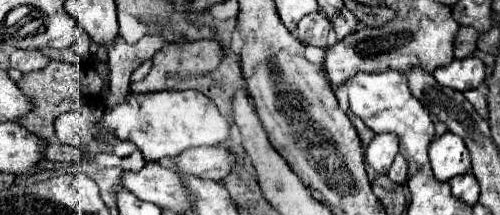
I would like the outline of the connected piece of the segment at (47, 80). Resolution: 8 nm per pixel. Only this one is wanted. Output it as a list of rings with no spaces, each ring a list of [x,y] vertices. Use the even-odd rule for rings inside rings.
[[[49,62],[49,66],[37,70],[37,72],[29,72],[23,76],[23,80],[19,82],[19,88],[23,90],[23,94],[27,94],[33,102],[35,102],[35,110],[29,112],[27,116],[23,116],[19,120],[21,126],[25,126],[29,132],[37,134],[39,138],[47,140],[47,148],[45,150],[45,160],[51,162],[77,162],[81,156],[81,150],[69,144],[61,144],[55,136],[53,130],[53,122],[59,114],[63,112],[71,112],[73,108],[79,108],[79,100],[93,100],[97,96],[101,96],[101,88],[103,88],[103,80],[101,76],[95,72],[95,68],[81,68],[81,66],[71,66],[65,62]]]

